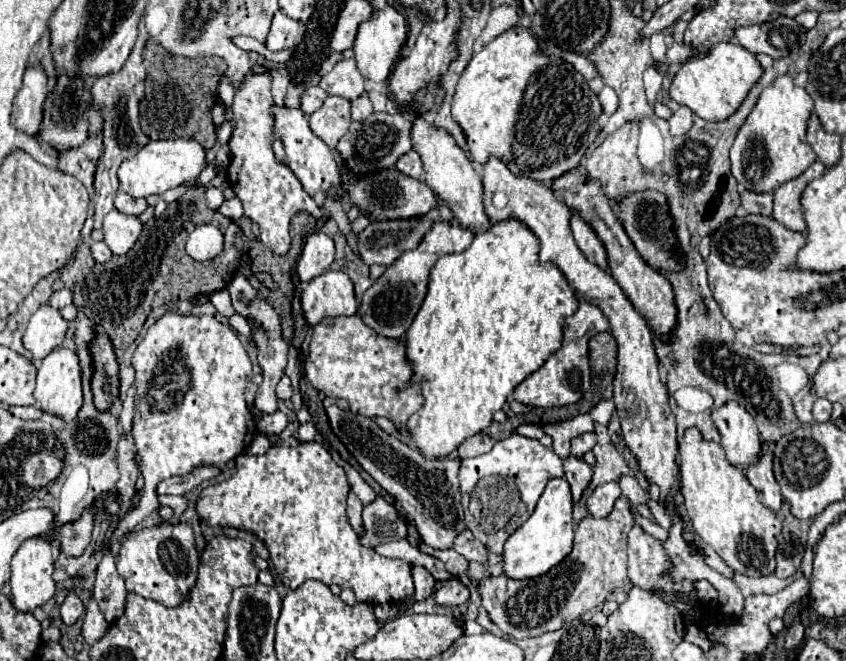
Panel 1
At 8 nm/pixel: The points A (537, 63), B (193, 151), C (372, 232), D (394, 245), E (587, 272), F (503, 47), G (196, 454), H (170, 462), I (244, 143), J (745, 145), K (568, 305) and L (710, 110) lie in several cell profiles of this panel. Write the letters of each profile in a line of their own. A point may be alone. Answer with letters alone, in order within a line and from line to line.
A F
B
C D
E
G H
I
J
K
L

